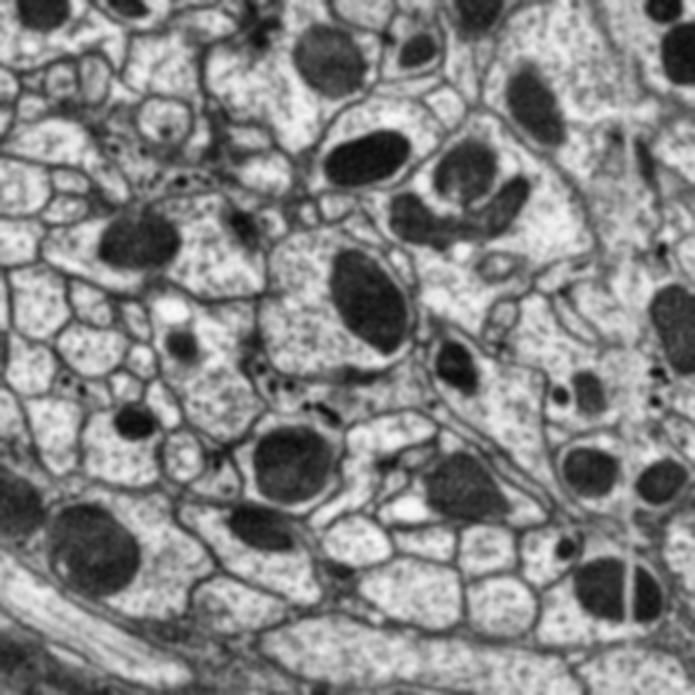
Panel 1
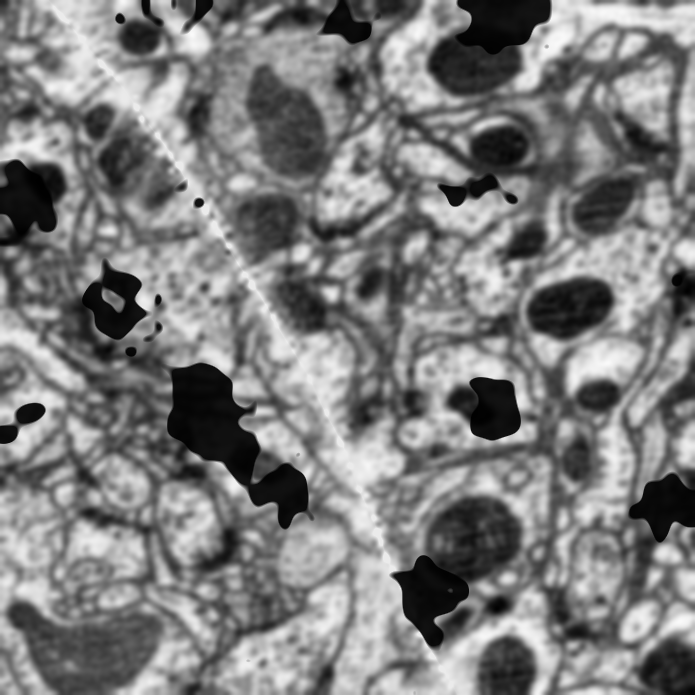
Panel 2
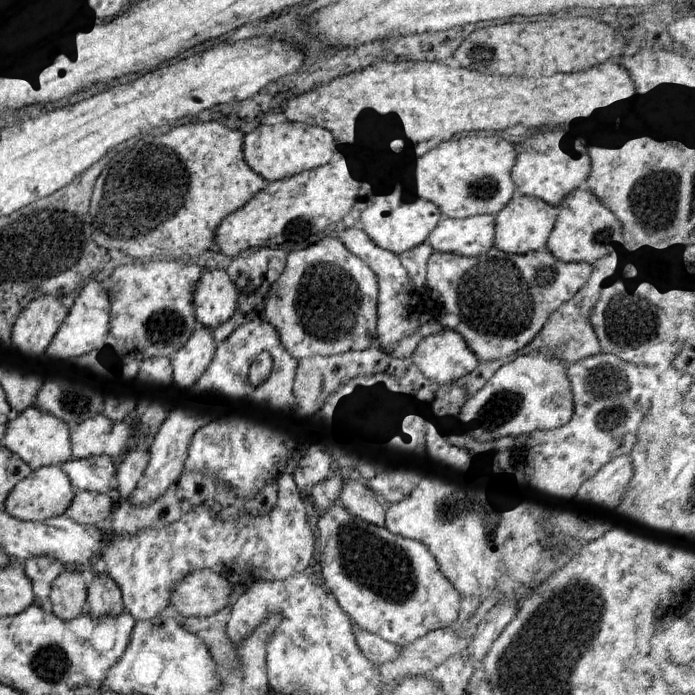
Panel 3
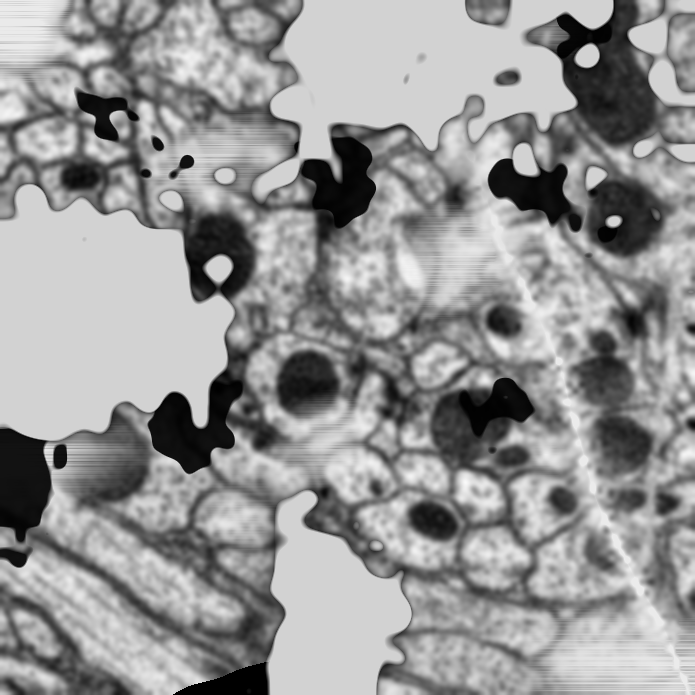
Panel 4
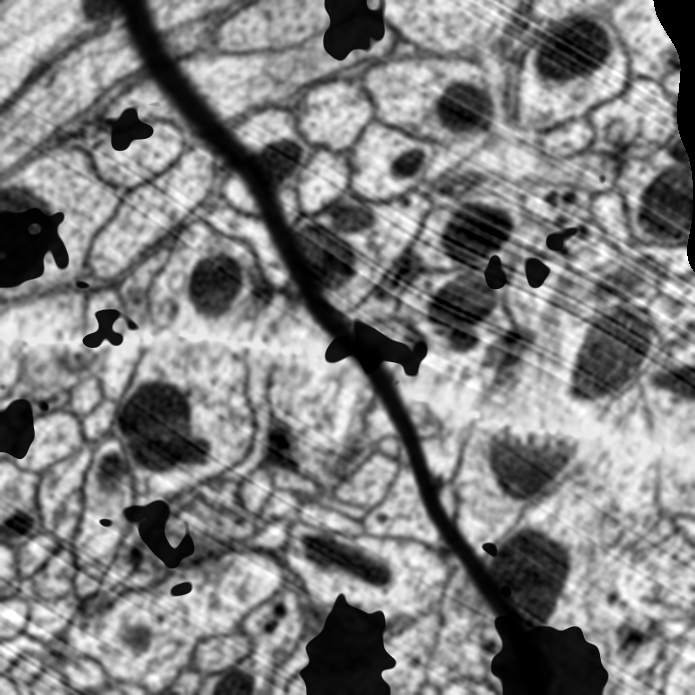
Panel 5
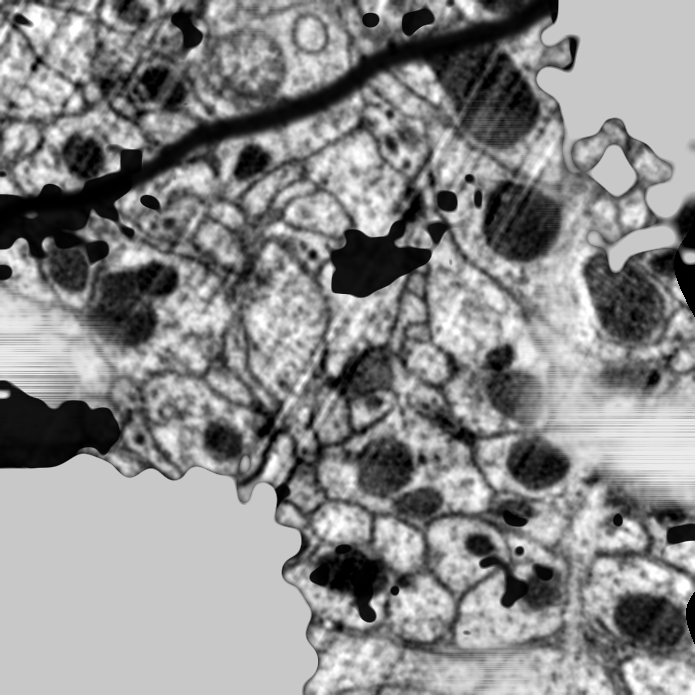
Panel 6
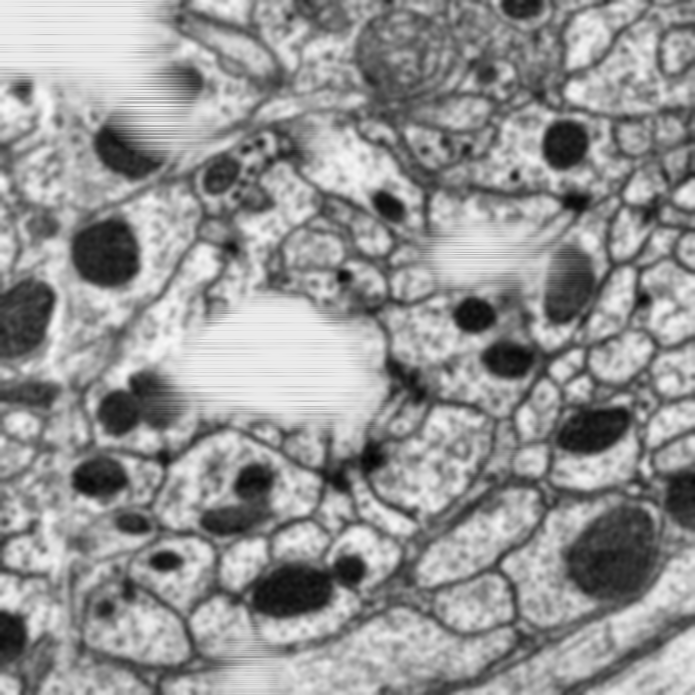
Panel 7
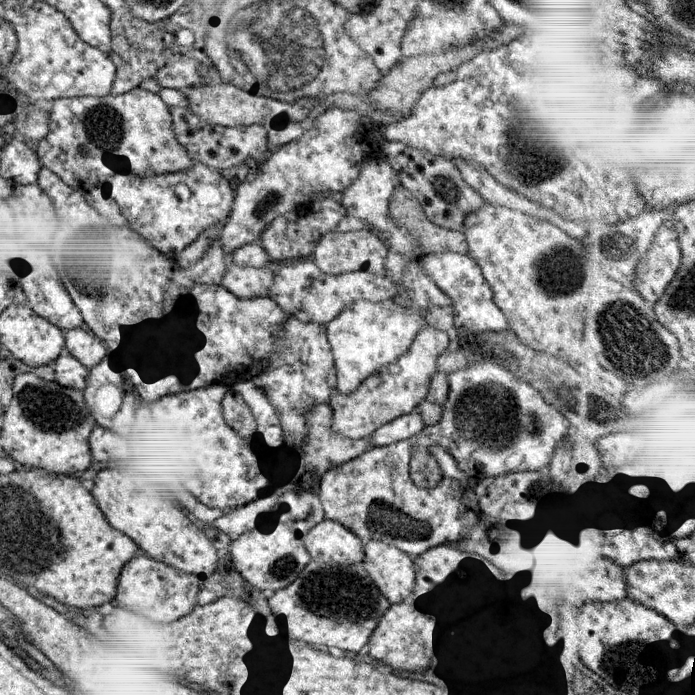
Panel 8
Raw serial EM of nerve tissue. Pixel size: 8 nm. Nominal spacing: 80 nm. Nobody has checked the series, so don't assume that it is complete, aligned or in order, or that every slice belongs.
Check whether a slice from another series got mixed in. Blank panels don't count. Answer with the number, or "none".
2

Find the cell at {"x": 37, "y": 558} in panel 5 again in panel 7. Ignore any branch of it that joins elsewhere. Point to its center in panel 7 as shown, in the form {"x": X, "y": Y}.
{"x": 662, "y": 244}

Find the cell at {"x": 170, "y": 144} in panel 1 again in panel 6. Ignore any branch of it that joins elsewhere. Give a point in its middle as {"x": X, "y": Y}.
{"x": 171, "y": 129}

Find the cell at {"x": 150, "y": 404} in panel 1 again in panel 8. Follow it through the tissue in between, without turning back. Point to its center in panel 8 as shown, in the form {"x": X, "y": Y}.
{"x": 109, "y": 400}

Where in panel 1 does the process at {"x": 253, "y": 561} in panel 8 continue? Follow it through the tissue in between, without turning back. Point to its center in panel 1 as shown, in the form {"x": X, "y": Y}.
{"x": 354, "y": 541}

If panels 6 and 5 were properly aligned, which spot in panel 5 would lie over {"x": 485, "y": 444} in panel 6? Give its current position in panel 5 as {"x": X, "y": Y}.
{"x": 421, "y": 263}

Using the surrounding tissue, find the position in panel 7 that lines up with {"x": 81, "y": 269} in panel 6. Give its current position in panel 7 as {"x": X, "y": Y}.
{"x": 550, "y": 305}

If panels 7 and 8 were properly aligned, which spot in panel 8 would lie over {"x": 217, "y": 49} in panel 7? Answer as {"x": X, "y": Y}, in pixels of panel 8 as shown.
{"x": 457, "y": 58}

